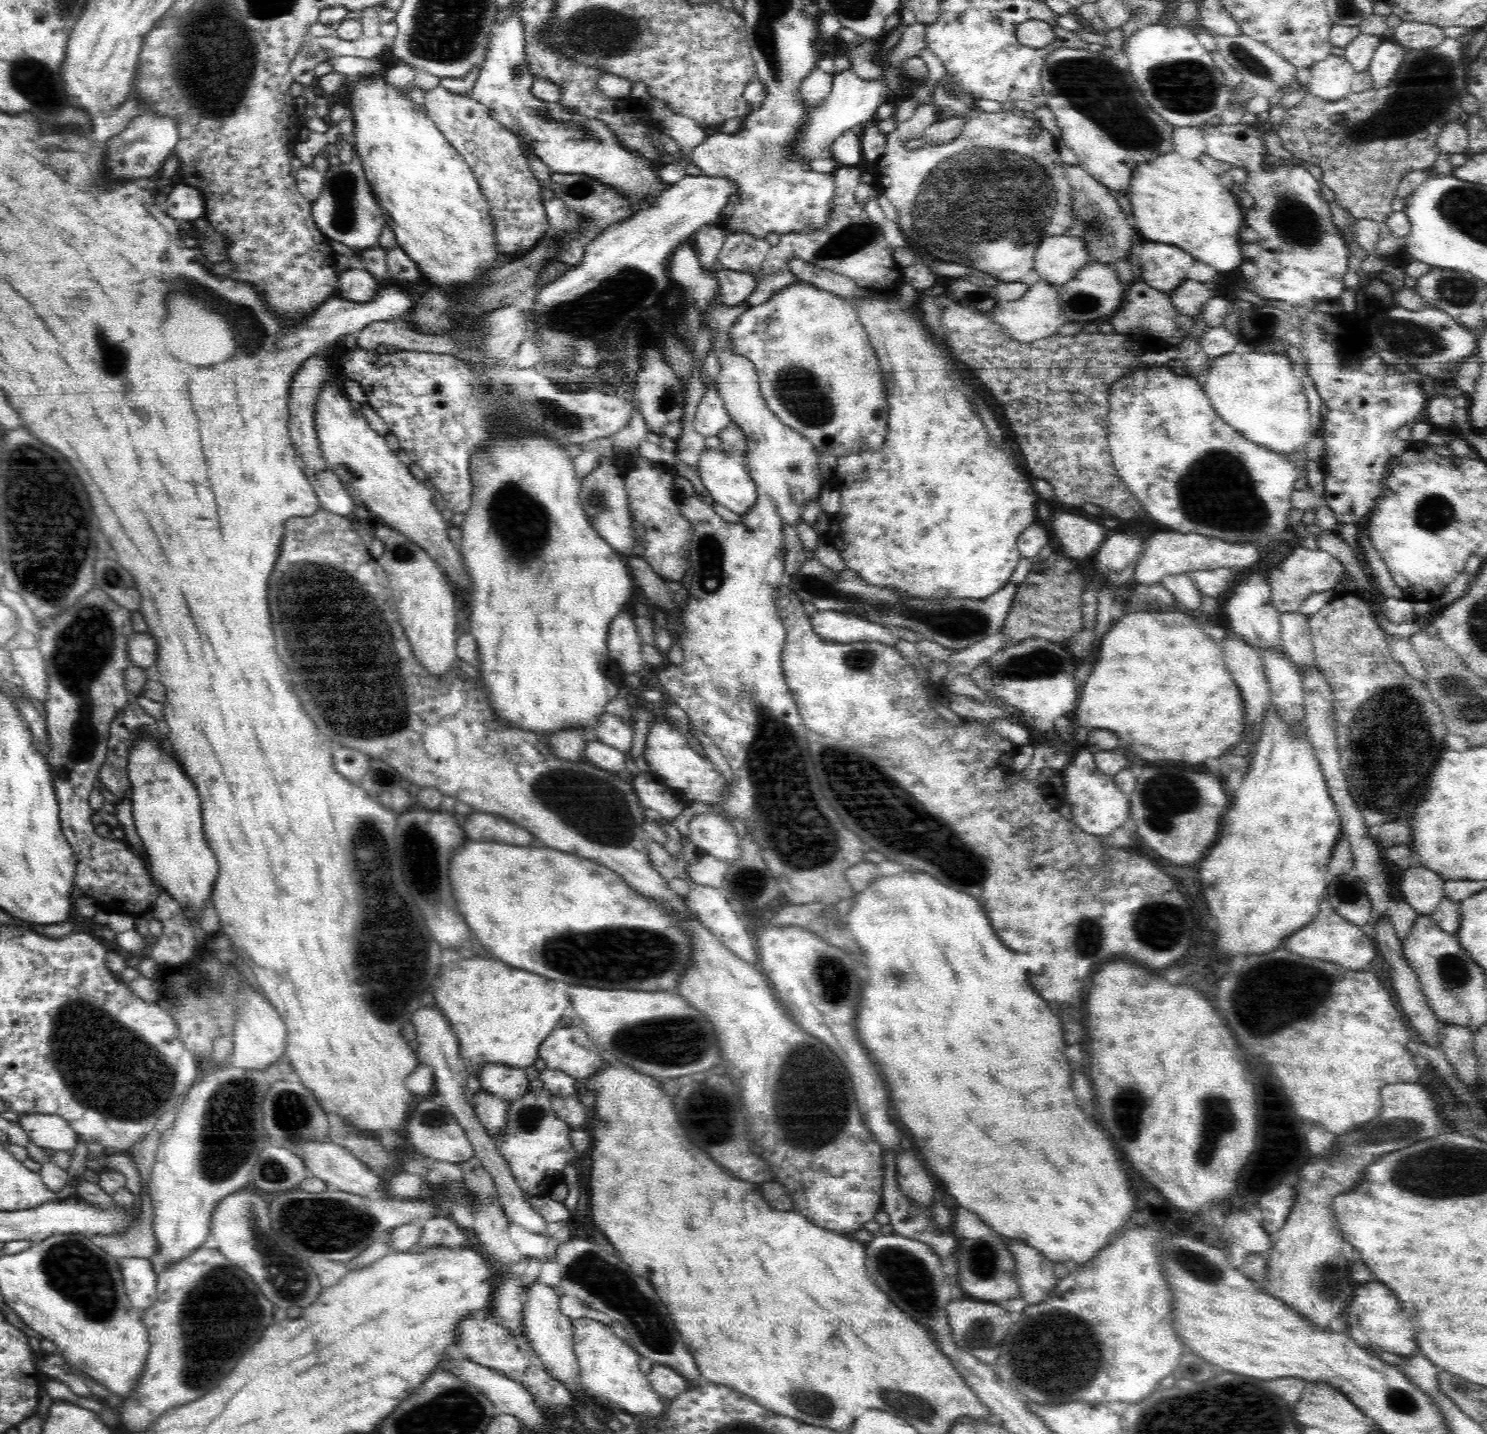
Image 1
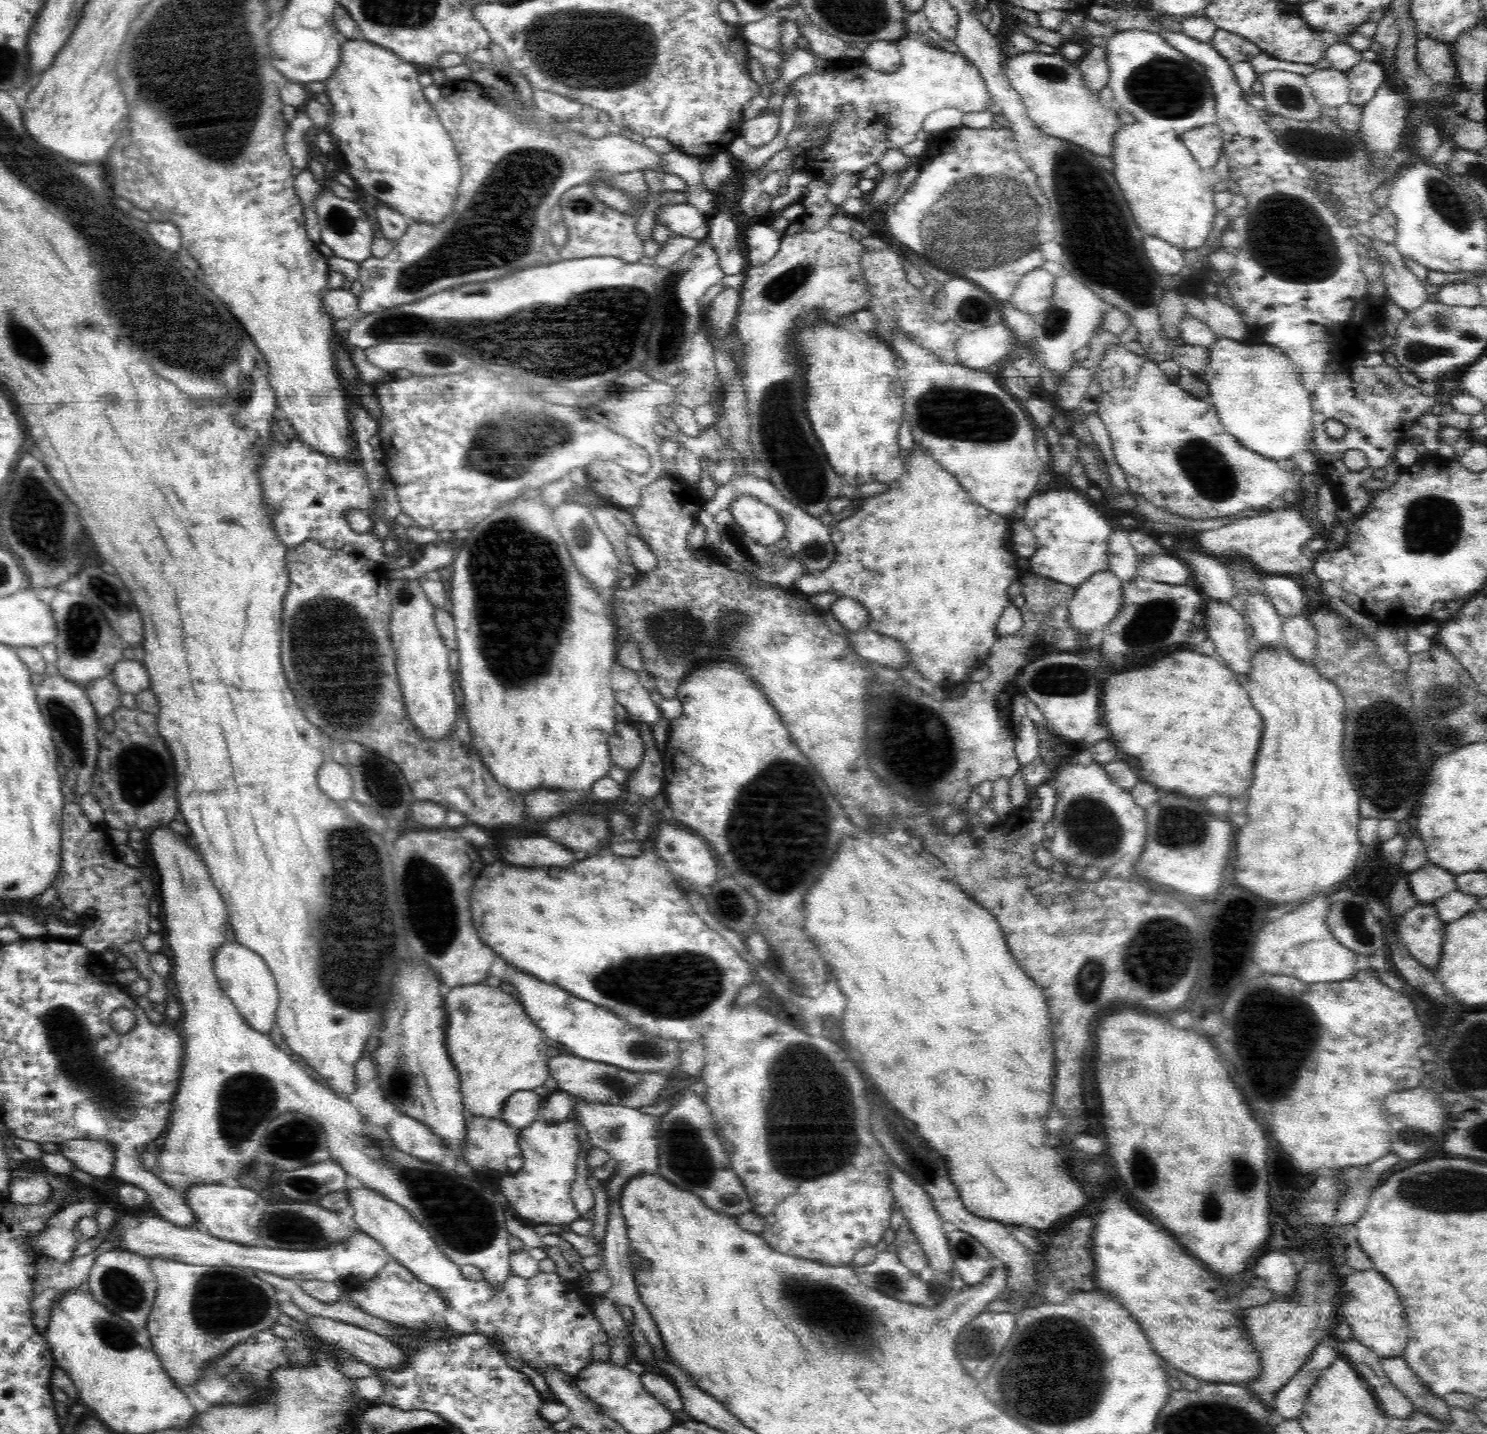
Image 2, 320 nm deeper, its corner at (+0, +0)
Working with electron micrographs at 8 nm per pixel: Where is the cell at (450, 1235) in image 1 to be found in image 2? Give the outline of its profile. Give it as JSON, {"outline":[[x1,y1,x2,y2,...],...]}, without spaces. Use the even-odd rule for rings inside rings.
{"outline":[[394,1259,390,1260,389,1264,380,1270,375,1278,346,1291,348,1300,356,1302,360,1310,376,1316,376,1318,389,1321,391,1324,420,1331,428,1328,434,1329,436,1326,442,1326,442,1328,447,1326,444,1315,440,1315,440,1313,449,1312,449,1304,440,1297,440,1291,418,1281,408,1269,400,1263,396,1263]]}

